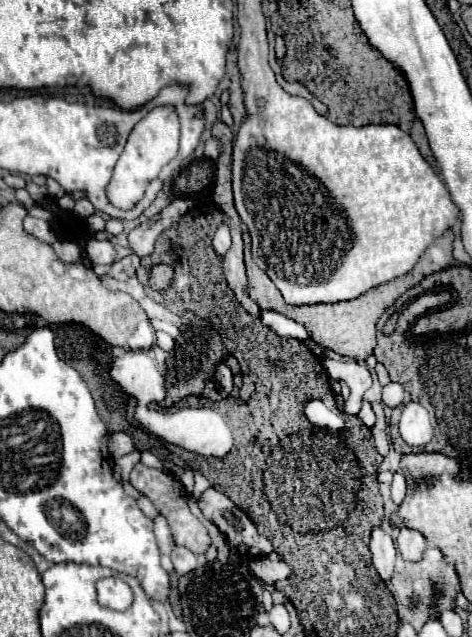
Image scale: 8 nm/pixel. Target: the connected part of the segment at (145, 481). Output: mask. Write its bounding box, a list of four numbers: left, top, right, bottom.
[130,463,210,553]

